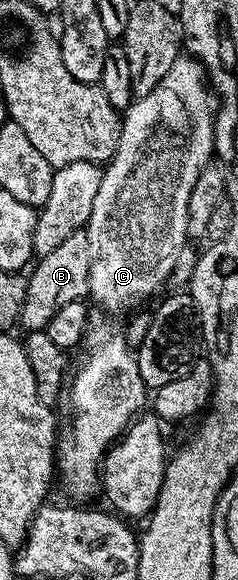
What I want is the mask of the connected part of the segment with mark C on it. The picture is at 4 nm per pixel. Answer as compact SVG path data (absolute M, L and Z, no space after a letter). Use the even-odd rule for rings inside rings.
M182 54L174 62L174 66L170 66L170 70L166 70L166 78L162 78L162 82L158 82L158 86L154 86L154 90L150 90L150 94L139 97L123 113L120 125L120 141L116 147L116 153L111 160L107 161L106 167L103 169L104 177L98 186L98 194L94 198L94 206L90 210L90 218L86 225L88 253L90 254L88 296L93 305L96 303L98 307L105 308L108 312L125 311L124 313L127 313L129 310L143 305L140 303L147 296L154 295L160 287L163 289L167 285L168 275L174 270L174 262L178 262L178 254L185 248L188 240L188 203L190 202L190 194L194 190L194 182L198 182L198 174L202 174L202 170L214 156L217 107L218 104L214 99L214 92L210 87L208 73L204 65L200 61L192 59L191 56Z

